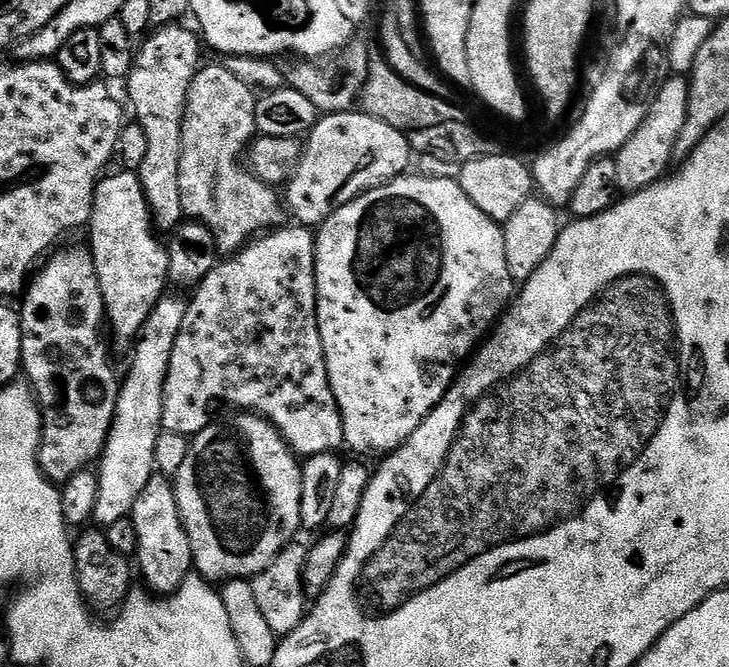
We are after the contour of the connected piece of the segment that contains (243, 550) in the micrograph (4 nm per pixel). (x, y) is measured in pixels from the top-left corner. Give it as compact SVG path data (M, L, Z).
M236 414L233 420L221 419L214 422L206 430L202 430L198 435L191 437L186 462L182 462L182 470L174 478L176 497L178 498L178 510L180 520L184 524L186 534L190 538L190 550L192 551L192 562L195 571L209 582L223 582L226 580L247 580L257 576L284 547L293 543L297 539L296 531L301 531L302 525L302 464L295 452L288 447L284 441L284 435L273 426L271 422L262 416L255 414Z

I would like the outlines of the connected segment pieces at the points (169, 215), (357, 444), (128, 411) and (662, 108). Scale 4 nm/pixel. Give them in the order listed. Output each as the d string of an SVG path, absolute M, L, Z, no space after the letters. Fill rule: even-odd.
M174 23L155 29L143 41L145 44L141 48L139 45L134 56L132 73L126 81L128 100L132 103L133 114L136 115L133 116L135 123L140 124L142 130L146 130L146 159L138 169L142 194L152 211L155 227L161 233L165 232L164 234L171 233L185 219L182 210L182 186L178 186L182 162L184 107L192 80L202 67L201 37L195 31L192 33L190 29L180 27L184 26Z
M405 174L380 188L362 194L354 202L342 206L342 210L335 212L315 233L316 317L322 338L322 350L326 354L328 387L332 389L338 402L338 410L344 423L344 444L356 451L353 453L364 458L369 458L368 456L374 455L375 452L391 454L406 443L410 434L414 434L420 423L440 405L442 398L452 389L462 365L477 351L481 341L493 331L494 325L514 299L514 281L510 266L506 262L503 227L486 214L482 214L482 210L478 210L478 206L474 206L474 202L466 198L466 190L462 190L459 179L412 175Z
M165 294L158 306L150 310L150 318L146 318L140 335L134 341L131 349L132 365L125 376L123 373L114 422L110 426L110 434L106 438L104 453L100 455L96 472L98 498L94 502L91 519L97 520L101 529L107 530L114 522L129 519L134 510L134 502L138 502L142 490L146 490L146 482L157 475L154 450L164 426L162 398L170 354L174 354L174 342L178 342L178 330L182 330L187 309L188 300L185 297Z
M673 75L660 85L642 126L638 126L638 130L634 130L634 138L630 138L630 142L626 142L626 146L615 153L616 187L621 193L641 192L643 188L649 188L651 184L664 179L669 171L668 166L676 156L678 134L682 134L682 126L686 126L688 121L689 95L690 84L683 75Z

